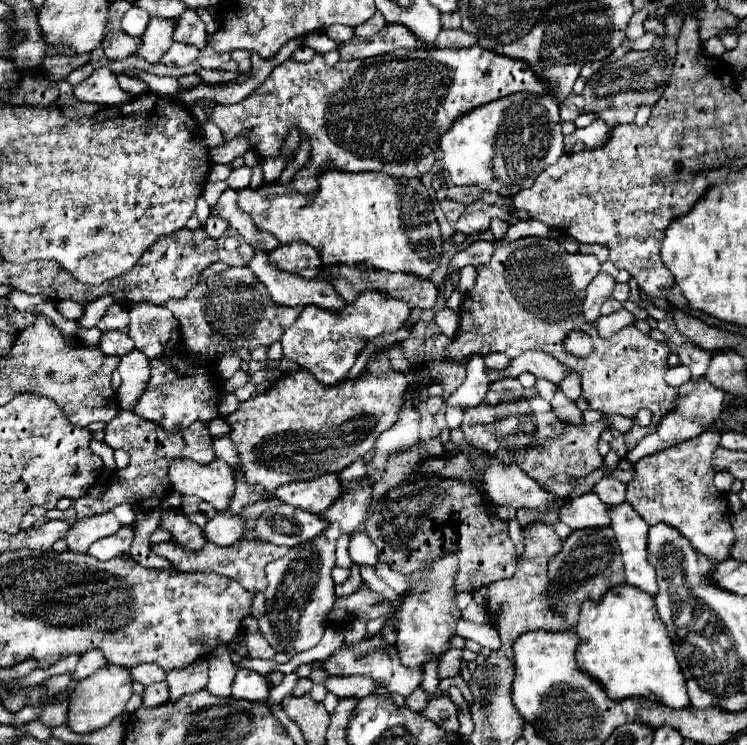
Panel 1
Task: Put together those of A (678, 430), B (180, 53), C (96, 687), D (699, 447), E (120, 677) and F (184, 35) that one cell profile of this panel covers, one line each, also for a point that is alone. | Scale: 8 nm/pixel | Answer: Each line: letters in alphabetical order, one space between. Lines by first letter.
A
B
C E
D
F

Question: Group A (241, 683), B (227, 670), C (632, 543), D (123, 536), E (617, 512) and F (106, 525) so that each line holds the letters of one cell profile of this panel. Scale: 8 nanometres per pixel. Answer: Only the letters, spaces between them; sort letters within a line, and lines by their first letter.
A
B
C E
D
F

